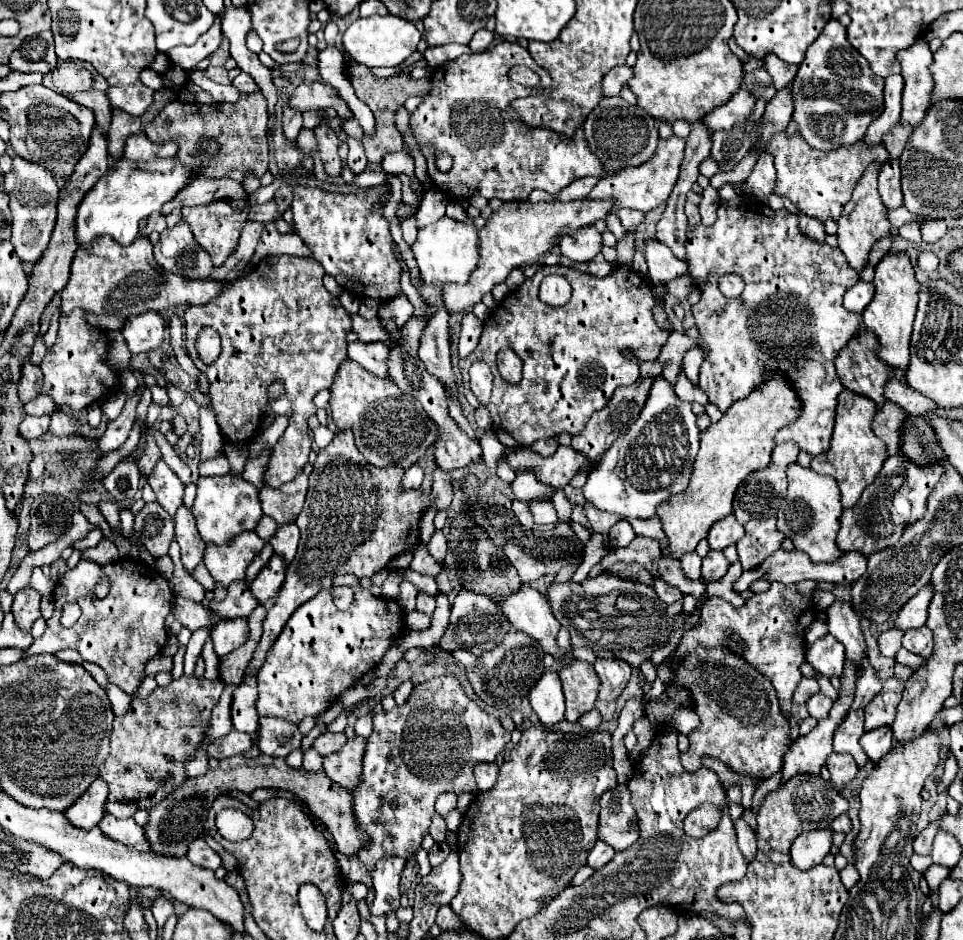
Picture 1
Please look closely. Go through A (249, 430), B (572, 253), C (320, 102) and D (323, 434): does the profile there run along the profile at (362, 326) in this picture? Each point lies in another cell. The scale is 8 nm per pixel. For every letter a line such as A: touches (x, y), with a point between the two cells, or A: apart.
A: touches (352, 322)
B: apart
C: apart
D: apart

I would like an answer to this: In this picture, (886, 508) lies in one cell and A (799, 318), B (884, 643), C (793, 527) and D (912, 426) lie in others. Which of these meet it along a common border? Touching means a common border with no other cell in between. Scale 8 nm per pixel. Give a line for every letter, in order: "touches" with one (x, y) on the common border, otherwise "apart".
A: apart
B: apart
C: touches (838, 532)
D: touches (920, 463)

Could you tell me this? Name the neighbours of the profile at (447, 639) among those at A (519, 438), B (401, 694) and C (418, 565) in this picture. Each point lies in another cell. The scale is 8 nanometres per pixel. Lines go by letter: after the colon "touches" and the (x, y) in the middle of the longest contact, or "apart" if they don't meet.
A: apart
B: apart
C: apart

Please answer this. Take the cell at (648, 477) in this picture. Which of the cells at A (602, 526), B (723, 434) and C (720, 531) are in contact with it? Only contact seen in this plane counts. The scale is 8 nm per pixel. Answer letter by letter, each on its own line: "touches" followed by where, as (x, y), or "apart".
A: touches (603, 510)
B: touches (689, 477)
C: apart

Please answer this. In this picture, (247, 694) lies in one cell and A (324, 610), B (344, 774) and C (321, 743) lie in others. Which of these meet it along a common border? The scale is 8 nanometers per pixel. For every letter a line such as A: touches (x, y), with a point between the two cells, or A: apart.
A: touches (257, 695)
B: apart
C: apart

